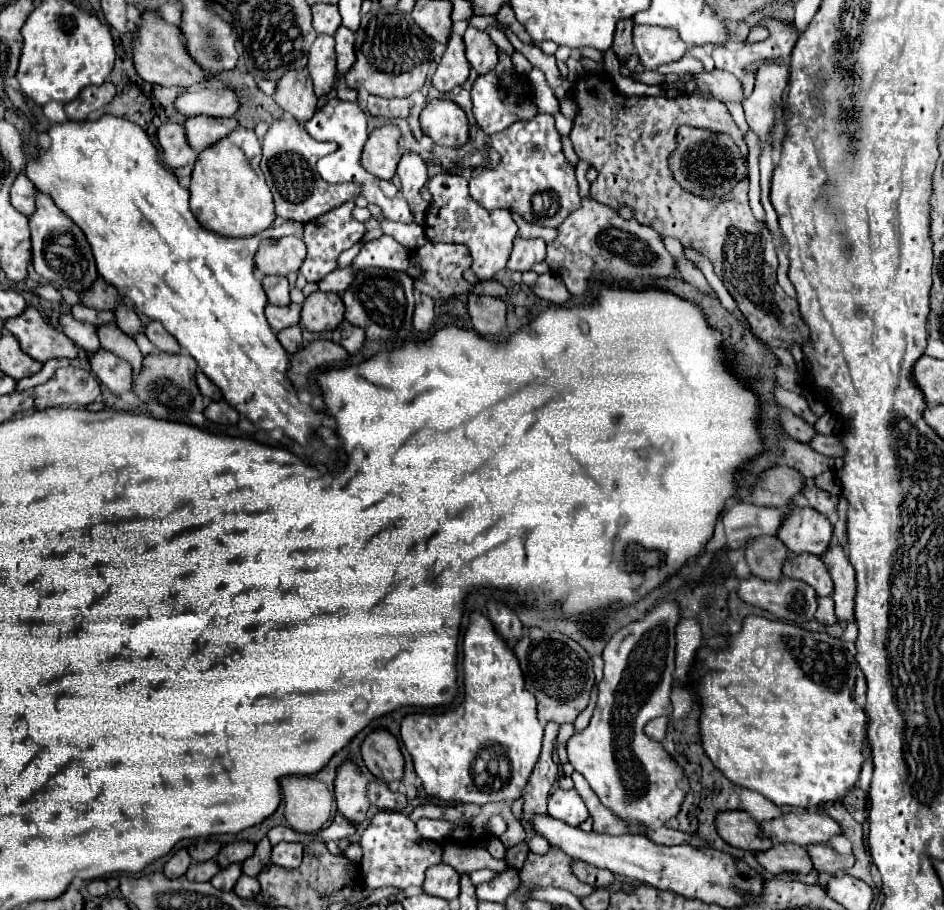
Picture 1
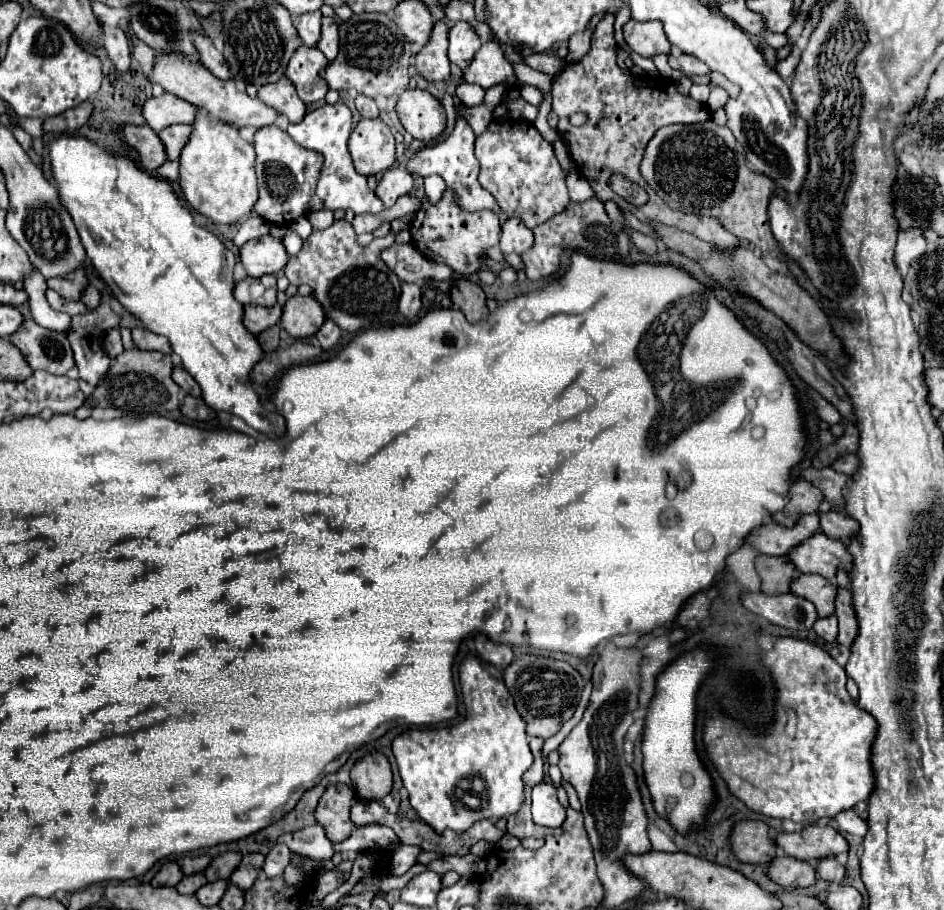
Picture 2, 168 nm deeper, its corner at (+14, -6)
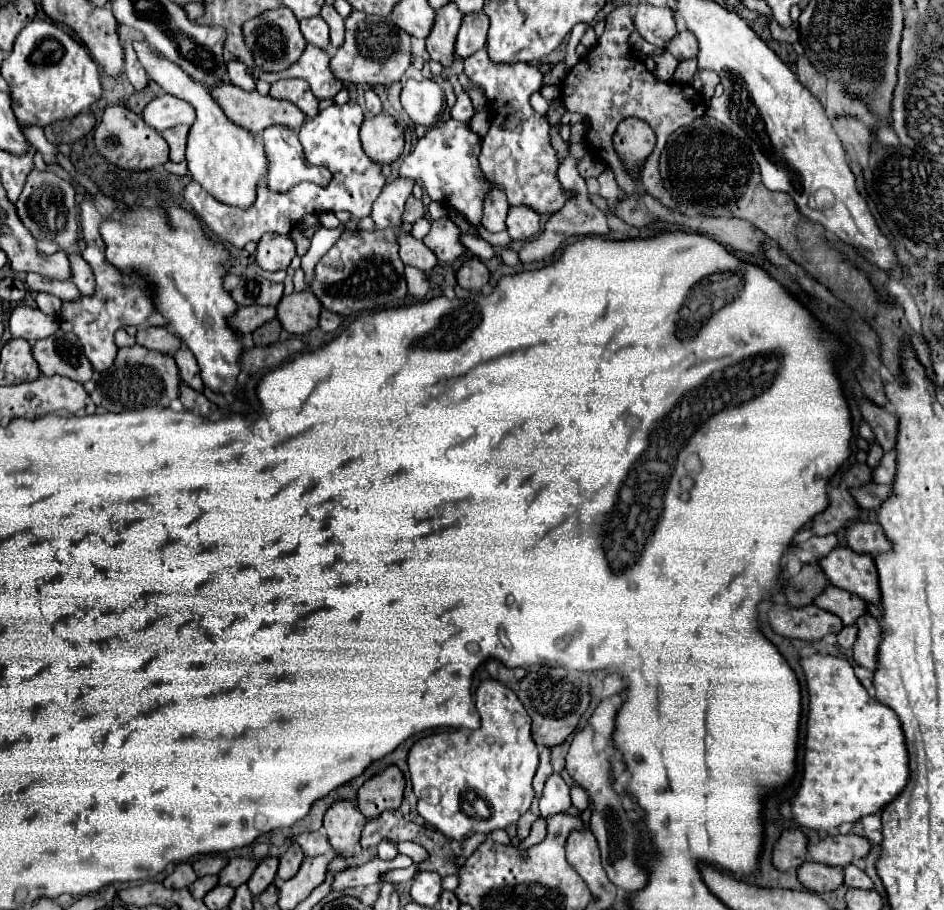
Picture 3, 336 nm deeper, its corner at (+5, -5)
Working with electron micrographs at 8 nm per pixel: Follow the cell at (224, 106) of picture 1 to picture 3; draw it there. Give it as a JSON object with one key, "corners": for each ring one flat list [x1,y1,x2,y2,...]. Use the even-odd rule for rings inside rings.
{"corners":[[161,95,157,99,153,99,145,111,143,111,143,119,147,125,151,125,155,131,165,131,169,127,175,127,179,123,185,125,193,125,195,121,195,109,185,103,183,99,177,99,175,95]]}

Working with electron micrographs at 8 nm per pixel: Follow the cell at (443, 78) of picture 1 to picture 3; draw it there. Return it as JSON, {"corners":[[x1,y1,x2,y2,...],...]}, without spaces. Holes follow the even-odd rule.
{"corners":[[455,3,445,5,437,17,435,25,431,29,431,35,427,37,427,51,433,61,441,63,443,67,451,67,455,59,455,39,461,25,461,13,455,7]]}

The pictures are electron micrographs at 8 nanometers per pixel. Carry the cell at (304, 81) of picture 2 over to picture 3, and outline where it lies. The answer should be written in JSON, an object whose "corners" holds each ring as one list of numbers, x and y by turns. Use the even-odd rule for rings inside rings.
{"corners":[[307,45,303,55,299,57,299,61,293,63,287,71,279,71,275,75,261,73,261,79,265,79,267,83,275,83,279,79,299,77,311,85,311,91,317,99,331,99,343,89,343,83,339,79,335,79,335,75,331,75,329,61,331,61,331,57,327,55,327,51]]}

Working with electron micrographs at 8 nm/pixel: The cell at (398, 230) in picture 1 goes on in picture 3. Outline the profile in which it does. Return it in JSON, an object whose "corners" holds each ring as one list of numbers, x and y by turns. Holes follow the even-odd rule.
{"corners":[[421,217,419,221,413,223,413,231,411,231,411,235,413,235,415,239,423,239,423,237,427,235,427,231,429,231,429,225,431,225,431,221,429,221,427,217]]}

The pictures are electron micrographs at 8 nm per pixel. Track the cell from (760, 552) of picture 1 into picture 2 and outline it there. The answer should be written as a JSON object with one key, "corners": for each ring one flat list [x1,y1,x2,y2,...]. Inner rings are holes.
{"corners":[[758,556,756,572,762,578,762,592,766,594,790,592,790,582,798,576,796,566,786,556,776,556,776,558]]}

